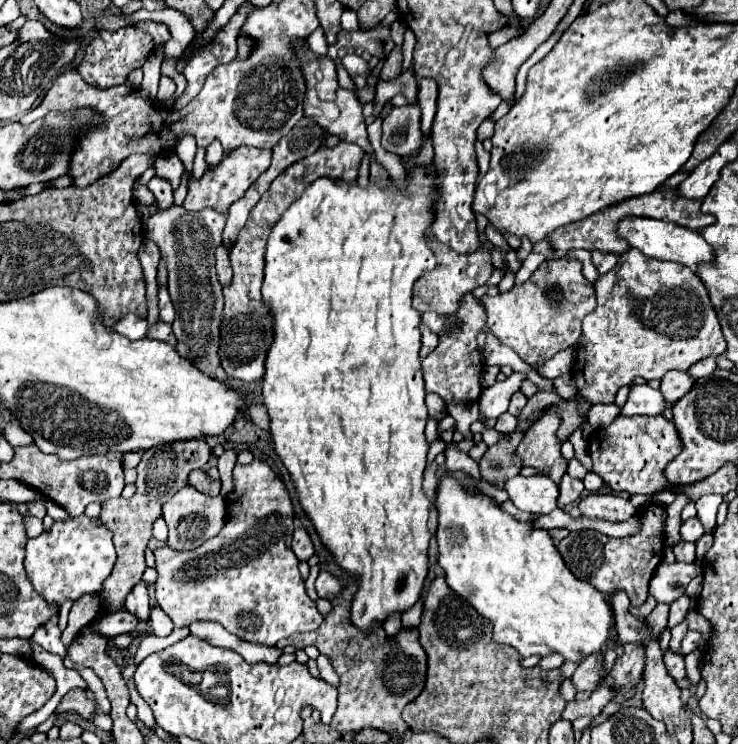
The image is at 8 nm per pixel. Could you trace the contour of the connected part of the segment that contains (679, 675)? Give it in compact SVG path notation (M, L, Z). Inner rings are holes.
M672 650L666 652L664 656L664 664L668 668L668 672L674 676L674 680L682 680L686 676L686 666L684 666L684 658L674 654Z

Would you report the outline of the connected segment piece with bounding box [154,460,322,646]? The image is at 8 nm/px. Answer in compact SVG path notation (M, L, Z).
M252 460L246 466L236 464L234 468L234 492L226 498L228 518L222 532L216 538L210 538L200 548L190 552L172 550L168 544L158 548L156 554L156 600L158 606L172 618L174 626L190 626L196 620L208 620L222 624L234 636L276 646L280 638L288 638L296 632L312 632L322 624L322 614L316 610L316 604L304 592L304 580L298 572L296 556L290 548L292 540L292 520L294 510L288 498L288 490L270 470L268 464Z

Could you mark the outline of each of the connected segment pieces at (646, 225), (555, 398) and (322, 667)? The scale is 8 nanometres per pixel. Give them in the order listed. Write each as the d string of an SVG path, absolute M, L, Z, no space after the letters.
M624 218L618 226L618 234L624 240L628 240L628 244L632 248L638 248L640 252L644 252L650 258L678 262L692 270L696 270L696 266L702 262L714 262L714 252L712 252L710 244L700 236L700 232L688 230L688 228L672 224L672 222L660 222L660 220L652 220L652 218Z
M537 392L528 399L526 406L522 409L522 412L517 416L519 420L525 420L535 411L545 409L554 403L565 402L565 399L558 396L555 392Z
M318 656L318 670L320 670L320 676L322 676L322 680L326 680L330 686L334 686L334 688L338 688L338 674L332 670L332 664L328 664L330 660L326 658L326 656Z

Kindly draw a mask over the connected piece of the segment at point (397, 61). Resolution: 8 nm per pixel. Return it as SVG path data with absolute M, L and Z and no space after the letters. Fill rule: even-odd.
M396 46L380 70L380 80L394 80L400 74L400 68L402 68L402 50L400 46Z

